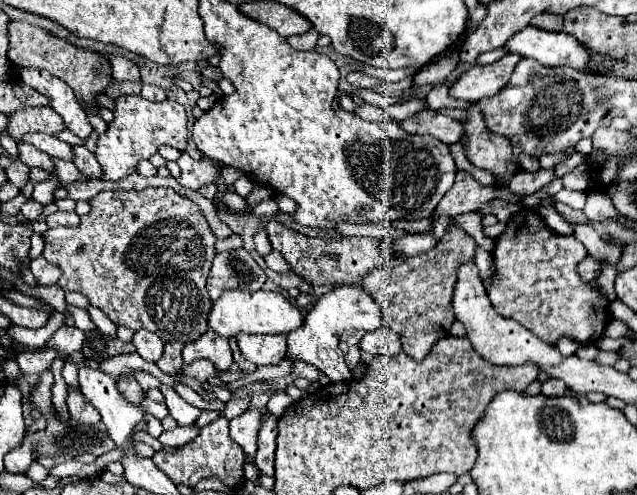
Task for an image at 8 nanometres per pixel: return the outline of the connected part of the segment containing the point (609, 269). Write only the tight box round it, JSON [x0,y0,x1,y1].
[598,264,616,302]

